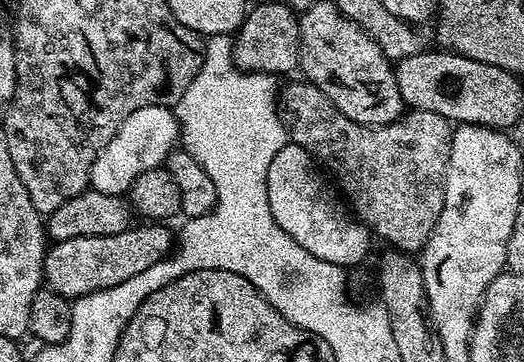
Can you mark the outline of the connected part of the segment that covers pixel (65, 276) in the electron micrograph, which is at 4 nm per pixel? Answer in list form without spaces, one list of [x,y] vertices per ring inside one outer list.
[[[165,224],[130,225],[128,230],[115,236],[91,236],[53,242],[45,251],[43,282],[60,298],[76,300],[103,288],[115,288],[123,280],[131,280],[138,272],[143,272],[151,264],[170,257],[175,246],[175,234]]]

